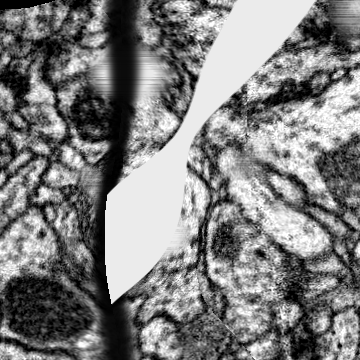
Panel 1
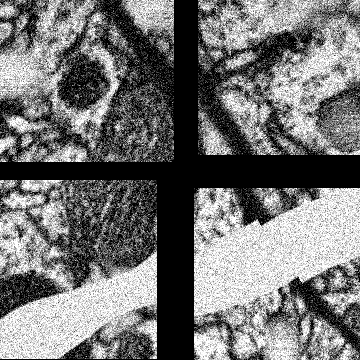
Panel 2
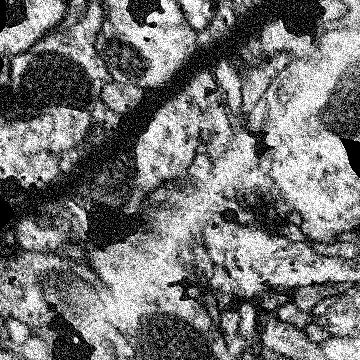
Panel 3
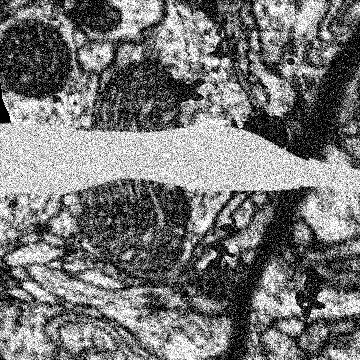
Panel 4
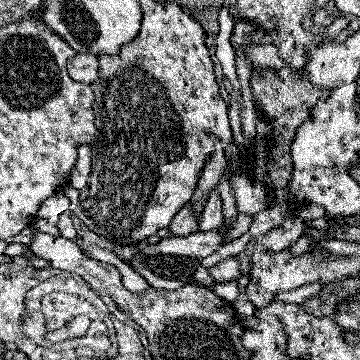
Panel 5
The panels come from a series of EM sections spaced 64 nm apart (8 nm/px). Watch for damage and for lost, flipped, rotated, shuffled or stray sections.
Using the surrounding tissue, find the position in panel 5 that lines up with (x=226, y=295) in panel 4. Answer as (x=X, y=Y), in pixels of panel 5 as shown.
(x=185, y=271)

